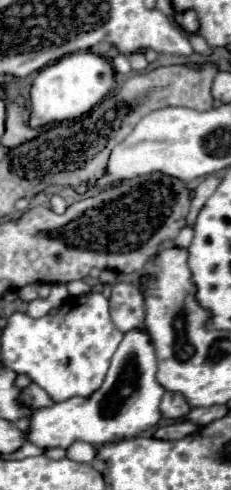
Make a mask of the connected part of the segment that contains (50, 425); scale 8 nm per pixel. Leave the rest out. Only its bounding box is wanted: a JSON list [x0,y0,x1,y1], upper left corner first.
[24,330,166,448]

